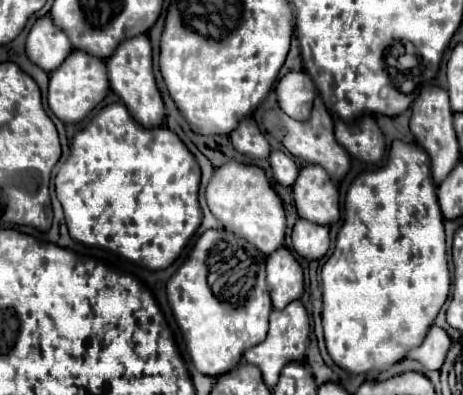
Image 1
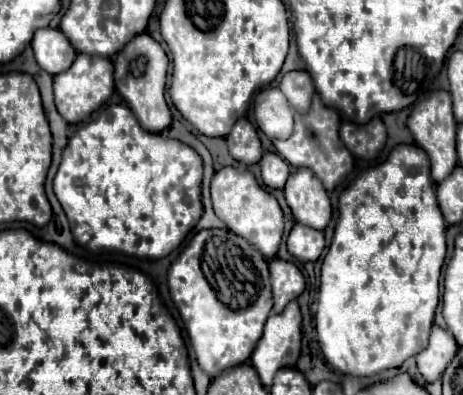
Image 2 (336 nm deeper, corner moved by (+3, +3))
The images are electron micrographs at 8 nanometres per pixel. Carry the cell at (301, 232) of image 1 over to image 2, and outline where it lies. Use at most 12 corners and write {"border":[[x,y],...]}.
{"border":[[294,224],[288,252],[300,262],[316,262],[324,232]]}

